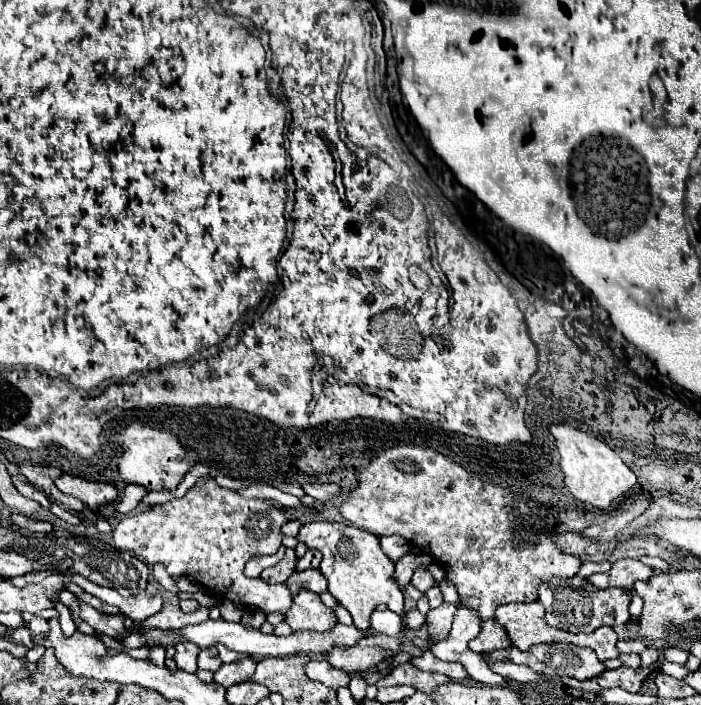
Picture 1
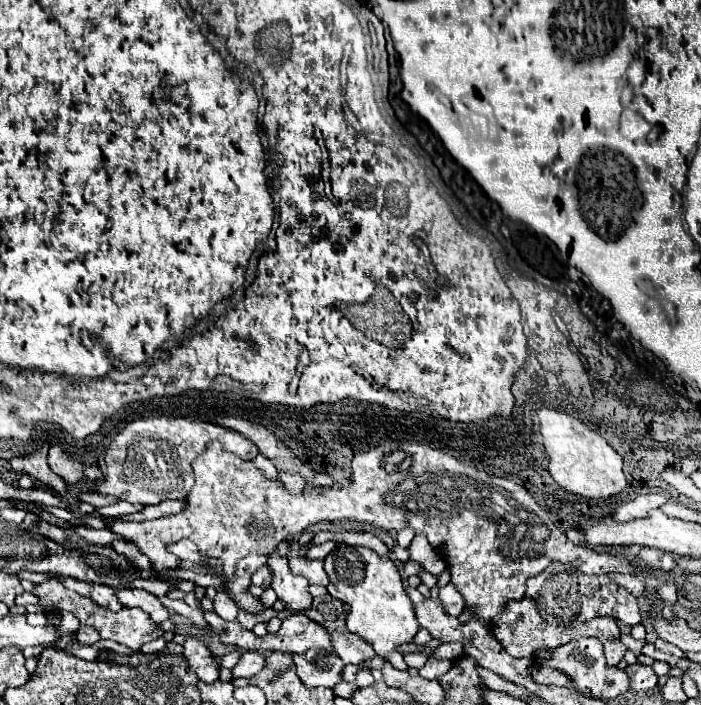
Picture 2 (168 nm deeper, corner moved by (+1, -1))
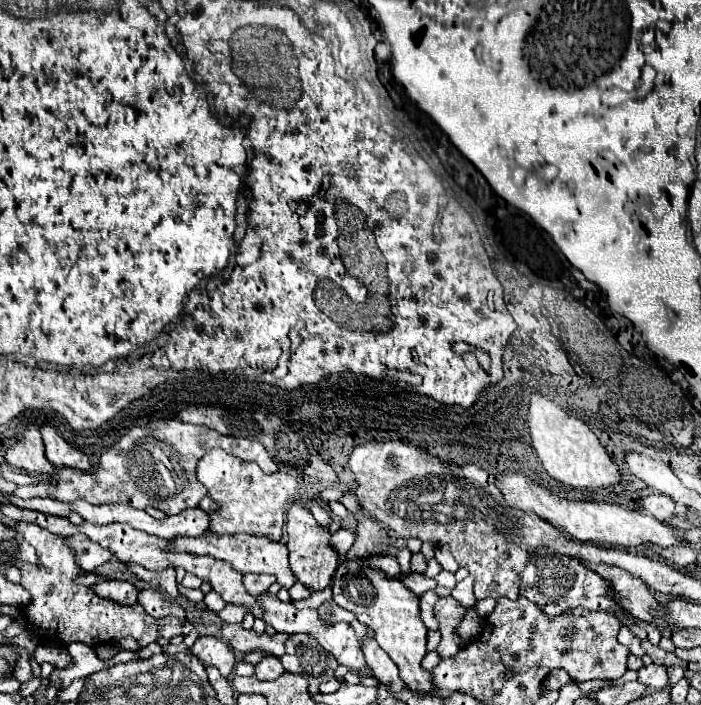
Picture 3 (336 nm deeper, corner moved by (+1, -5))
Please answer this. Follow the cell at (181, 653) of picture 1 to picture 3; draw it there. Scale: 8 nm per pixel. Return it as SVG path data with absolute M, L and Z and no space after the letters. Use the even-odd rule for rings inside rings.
M201 636L193 646L193 654L203 662L205 668L217 666L223 676L229 676L235 668L235 654L231 646L213 636Z

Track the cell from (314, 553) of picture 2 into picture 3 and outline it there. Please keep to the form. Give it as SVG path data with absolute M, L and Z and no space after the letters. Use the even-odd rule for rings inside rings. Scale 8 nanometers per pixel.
M341 528L331 538L331 544L333 544L333 548L337 548L339 556L345 556L349 552L349 548L353 546L353 542L355 542L355 534L351 530L347 530L347 528Z

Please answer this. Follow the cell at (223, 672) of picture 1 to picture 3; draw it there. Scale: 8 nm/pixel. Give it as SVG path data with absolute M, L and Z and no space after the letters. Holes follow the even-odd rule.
M265 656L257 668L255 668L255 676L257 678L263 678L263 680L277 680L281 674L283 674L283 666L281 662L275 658L275 656Z

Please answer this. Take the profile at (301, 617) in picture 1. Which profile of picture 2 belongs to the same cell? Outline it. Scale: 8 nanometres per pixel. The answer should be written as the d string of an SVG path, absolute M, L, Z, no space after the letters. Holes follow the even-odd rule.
M275 550L267 562L273 568L273 584L271 588L277 592L277 598L285 604L291 612L309 610L313 604L313 596L309 594L309 582L303 576L295 576L289 570L287 558L281 558Z

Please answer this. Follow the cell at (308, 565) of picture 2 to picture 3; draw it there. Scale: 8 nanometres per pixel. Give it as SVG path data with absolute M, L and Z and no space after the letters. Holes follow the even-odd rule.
M293 502L289 512L287 512L287 534L289 534L289 566L297 578L297 582L301 582L305 588L319 592L325 590L331 584L331 578L339 566L339 554L337 550L331 546L331 532L327 526L319 526L317 520L313 518L313 514L309 512L309 508L303 502Z

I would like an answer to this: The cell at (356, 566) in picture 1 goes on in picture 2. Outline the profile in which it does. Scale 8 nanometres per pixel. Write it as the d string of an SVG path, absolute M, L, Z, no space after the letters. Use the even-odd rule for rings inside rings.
M339 544L325 558L325 570L329 574L327 592L333 598L351 606L351 612L347 616L347 628L353 634L361 636L367 644L371 644L377 656L389 658L387 662L391 662L393 668L407 670L403 656L395 648L403 642L411 642L419 630L419 624L415 620L415 610L407 592L403 590L399 570L393 560L381 558L377 552L365 546Z

